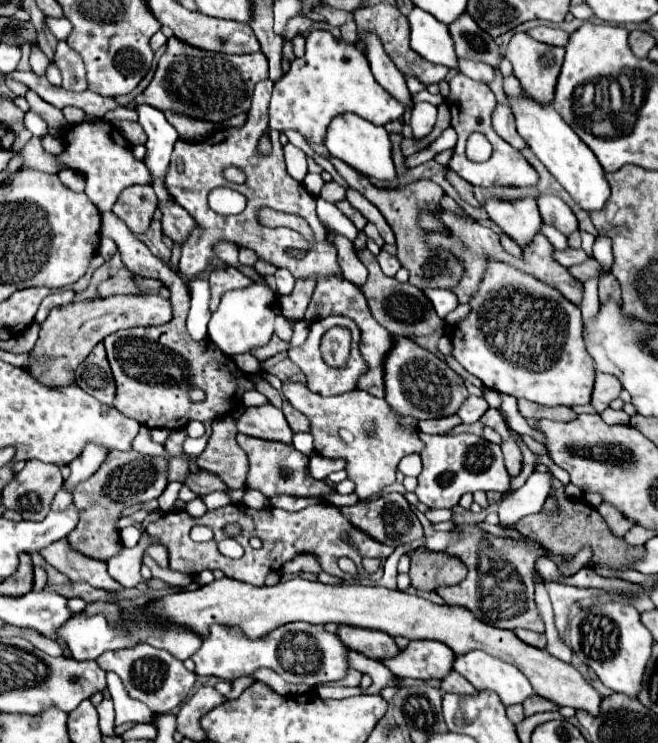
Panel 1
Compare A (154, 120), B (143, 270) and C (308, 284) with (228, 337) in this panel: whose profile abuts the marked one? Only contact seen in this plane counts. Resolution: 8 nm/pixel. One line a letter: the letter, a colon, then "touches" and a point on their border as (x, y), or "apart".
A: apart
B: touches (219, 348)
C: touches (277, 304)

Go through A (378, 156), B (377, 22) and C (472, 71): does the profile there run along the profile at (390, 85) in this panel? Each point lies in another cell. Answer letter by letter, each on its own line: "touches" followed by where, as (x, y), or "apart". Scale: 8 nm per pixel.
A: apart
B: touches (383, 49)
C: apart

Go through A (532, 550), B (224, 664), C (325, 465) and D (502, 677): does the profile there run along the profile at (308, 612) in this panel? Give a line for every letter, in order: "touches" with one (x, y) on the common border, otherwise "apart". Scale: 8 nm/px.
A: touches (478, 617)
B: touches (261, 636)
C: apart
D: touches (505, 661)

